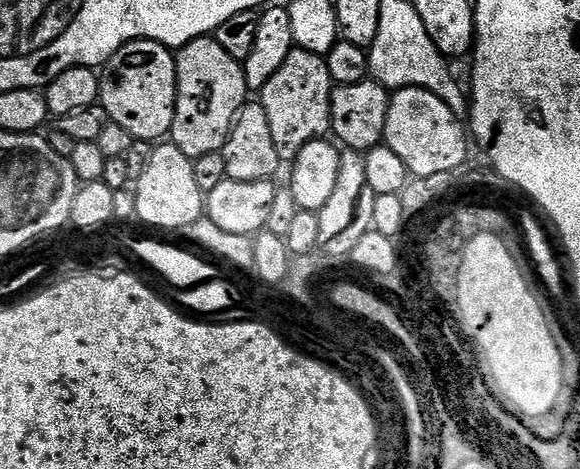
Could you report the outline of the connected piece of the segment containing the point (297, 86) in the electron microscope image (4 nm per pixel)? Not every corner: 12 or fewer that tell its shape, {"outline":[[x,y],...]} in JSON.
{"outline":[[294,47],[259,91],[292,162],[331,129],[324,57]]}

